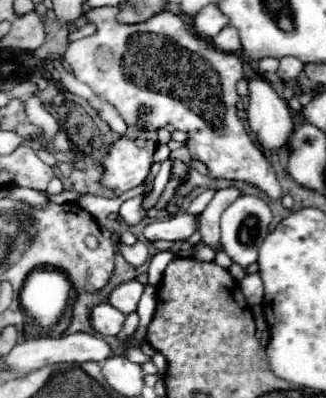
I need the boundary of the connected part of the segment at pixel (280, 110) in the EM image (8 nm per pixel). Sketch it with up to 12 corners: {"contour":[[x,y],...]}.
{"contour":[[262,77],[250,79],[246,115],[266,153],[296,129],[288,103]]}

